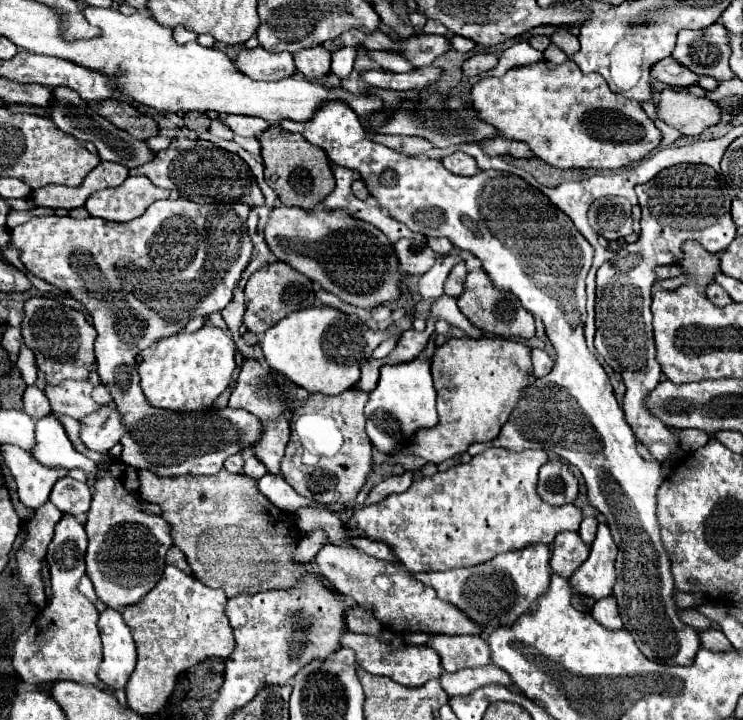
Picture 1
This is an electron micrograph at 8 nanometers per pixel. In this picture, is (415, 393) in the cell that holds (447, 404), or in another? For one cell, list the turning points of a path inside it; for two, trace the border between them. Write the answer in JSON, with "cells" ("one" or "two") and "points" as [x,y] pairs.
{"cells":"two","points":[[387,457],[409,449],[414,439],[414,434],[418,430],[433,428],[440,421],[437,411],[437,390],[433,383],[431,364]]}

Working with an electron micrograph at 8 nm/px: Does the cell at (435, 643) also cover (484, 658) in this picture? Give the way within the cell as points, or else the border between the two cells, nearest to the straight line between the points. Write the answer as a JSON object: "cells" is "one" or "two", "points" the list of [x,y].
{"cells":"one","points":[[461,641],[471,652]]}

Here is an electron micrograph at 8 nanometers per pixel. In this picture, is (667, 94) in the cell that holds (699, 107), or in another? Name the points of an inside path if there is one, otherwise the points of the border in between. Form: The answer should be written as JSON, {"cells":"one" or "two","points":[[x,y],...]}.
{"cells":"one","points":[[683,107]]}

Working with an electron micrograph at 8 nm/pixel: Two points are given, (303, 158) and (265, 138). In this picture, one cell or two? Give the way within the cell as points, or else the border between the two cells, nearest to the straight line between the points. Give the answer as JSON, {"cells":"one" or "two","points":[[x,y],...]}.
{"cells":"one","points":[[284,153]]}

